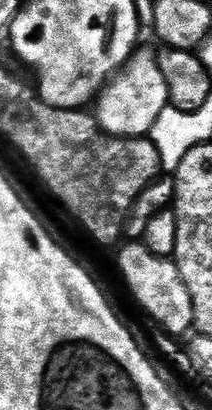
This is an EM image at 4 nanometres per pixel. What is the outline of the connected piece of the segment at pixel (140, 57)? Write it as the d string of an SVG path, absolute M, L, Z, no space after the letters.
M141 49L132 61L100 91L94 117L100 127L114 138L143 138L170 105L166 79L154 54Z

